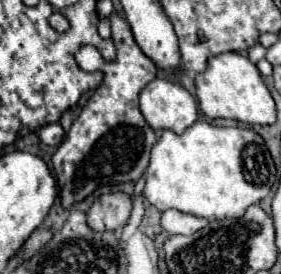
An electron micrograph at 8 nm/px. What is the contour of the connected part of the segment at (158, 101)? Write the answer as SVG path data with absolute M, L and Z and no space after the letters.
M156 78L152 80L140 94L140 110L146 116L146 122L154 128L154 130L162 130L162 128L170 128L174 132L184 132L188 126L192 126L198 120L198 106L194 96L178 82L172 80L164 80L164 78Z

